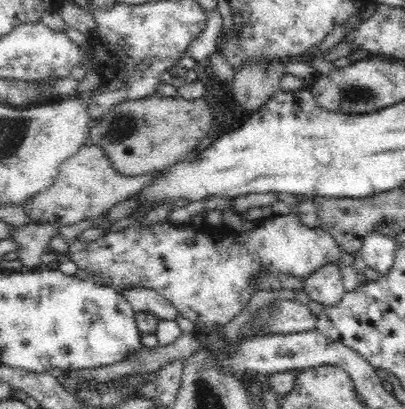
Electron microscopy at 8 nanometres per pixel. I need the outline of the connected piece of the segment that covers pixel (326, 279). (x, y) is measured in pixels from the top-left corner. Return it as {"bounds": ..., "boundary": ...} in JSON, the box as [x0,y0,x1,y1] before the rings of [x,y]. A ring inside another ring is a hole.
{"bounds":[304,263,345,308],"boundary":[[[337,263],[321,265],[312,275],[305,280],[304,291],[307,292],[311,301],[319,302],[324,308],[337,306],[341,302],[345,288],[342,284],[342,274]]]}

